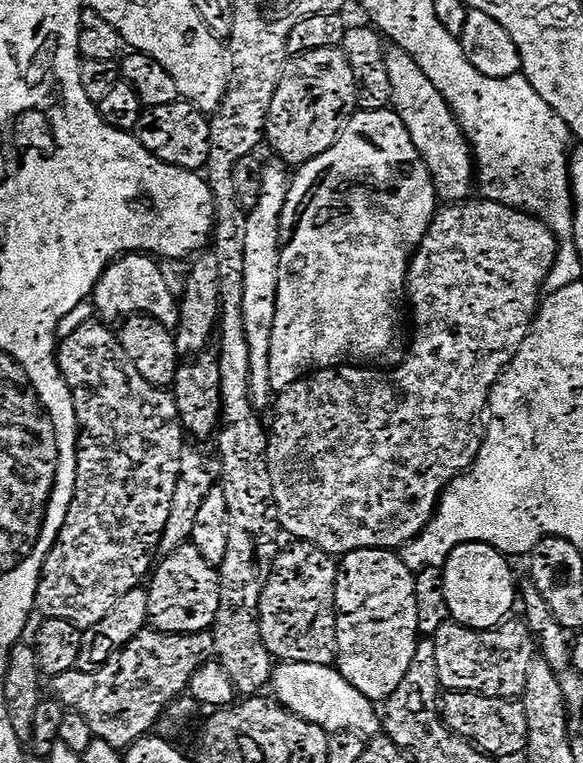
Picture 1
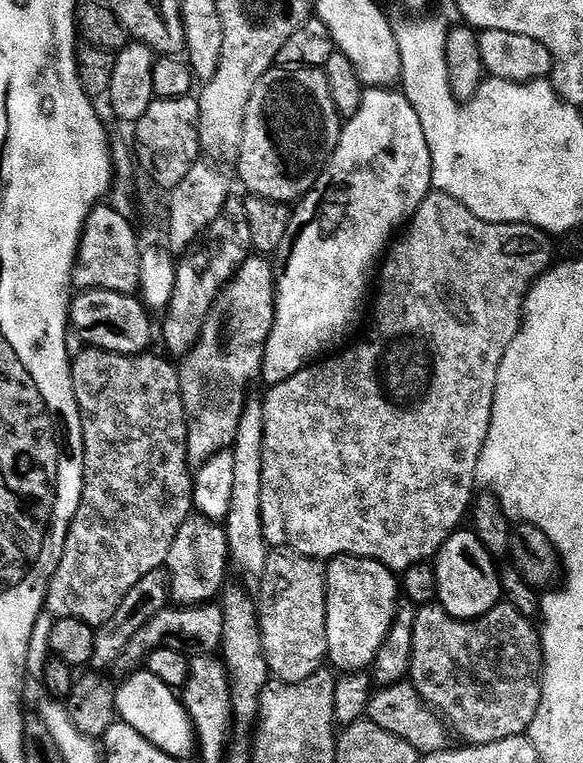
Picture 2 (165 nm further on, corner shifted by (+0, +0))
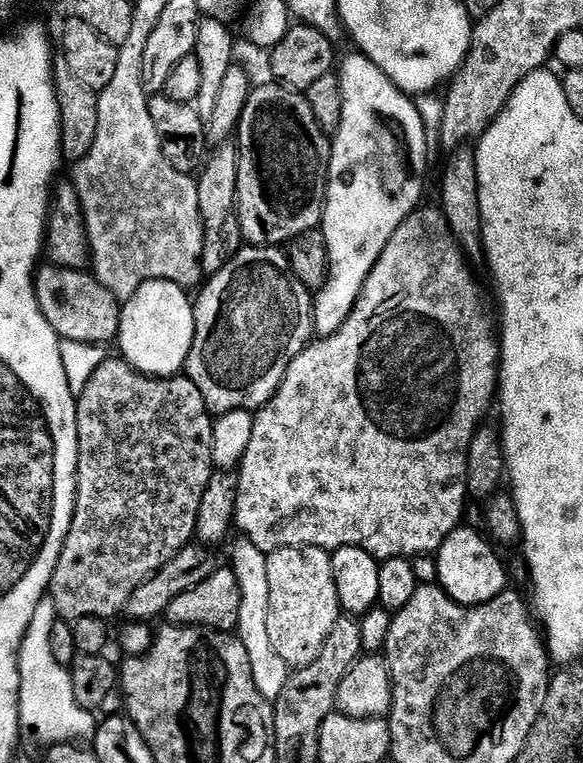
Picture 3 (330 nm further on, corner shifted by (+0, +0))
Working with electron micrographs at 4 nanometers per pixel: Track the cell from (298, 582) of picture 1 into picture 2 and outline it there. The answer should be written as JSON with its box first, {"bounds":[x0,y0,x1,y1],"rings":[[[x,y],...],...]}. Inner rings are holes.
{"bounds":[258,550,328,684],"rings":[[[272,550],[258,585],[260,641],[269,673],[277,680],[293,684],[321,671],[323,664],[320,663],[325,663],[328,654],[328,581],[325,565],[311,556],[302,556],[291,550]]]}

